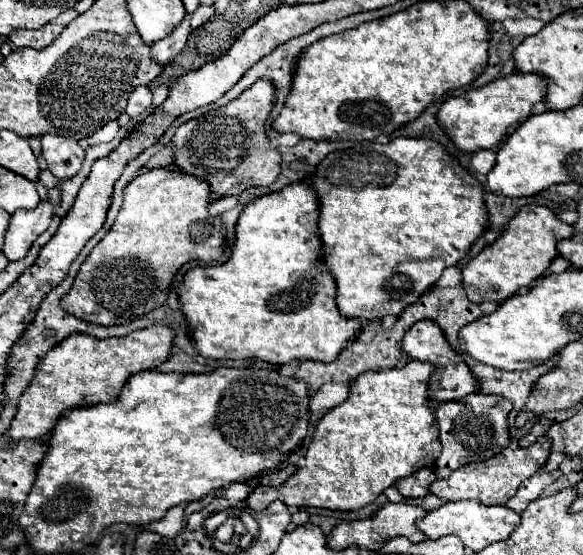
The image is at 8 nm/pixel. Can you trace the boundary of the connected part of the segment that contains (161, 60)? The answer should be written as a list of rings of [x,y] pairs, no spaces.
[[[186,16],[182,20],[182,24],[170,36],[166,36],[166,38],[162,38],[162,40],[158,40],[158,42],[152,44],[150,54],[154,56],[154,60],[158,64],[162,64],[162,66],[170,64],[174,60],[174,56],[184,48],[188,34],[190,34],[190,18]]]

